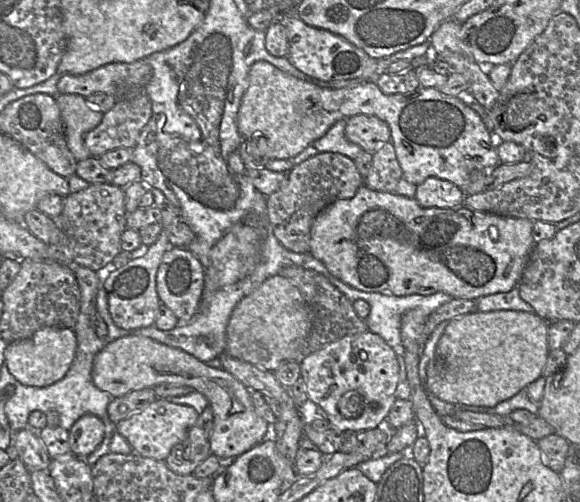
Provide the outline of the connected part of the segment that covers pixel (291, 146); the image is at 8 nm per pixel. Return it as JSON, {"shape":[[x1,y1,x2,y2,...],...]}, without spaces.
{"shape":[[263,60,253,63,249,70,249,86,241,100,237,126,243,140,253,140,261,154,268,159,291,159,325,135,336,121,356,114,373,115,388,124,390,141,402,169,402,177,409,183,418,185,432,176,463,187,482,179,500,163,496,147,492,145,491,132,480,116,460,97,444,94,435,87,418,87,408,93,385,94,372,80,342,89,321,88]]}

